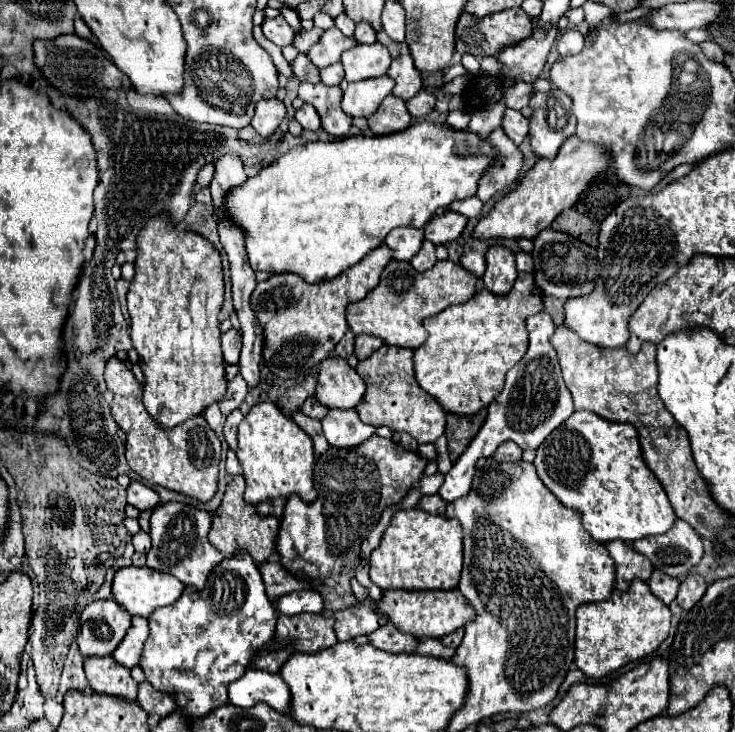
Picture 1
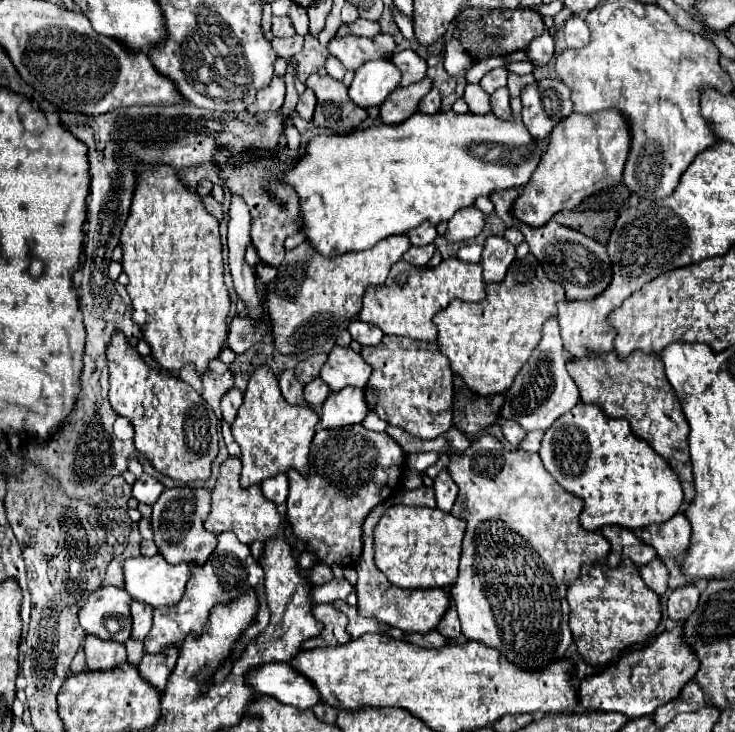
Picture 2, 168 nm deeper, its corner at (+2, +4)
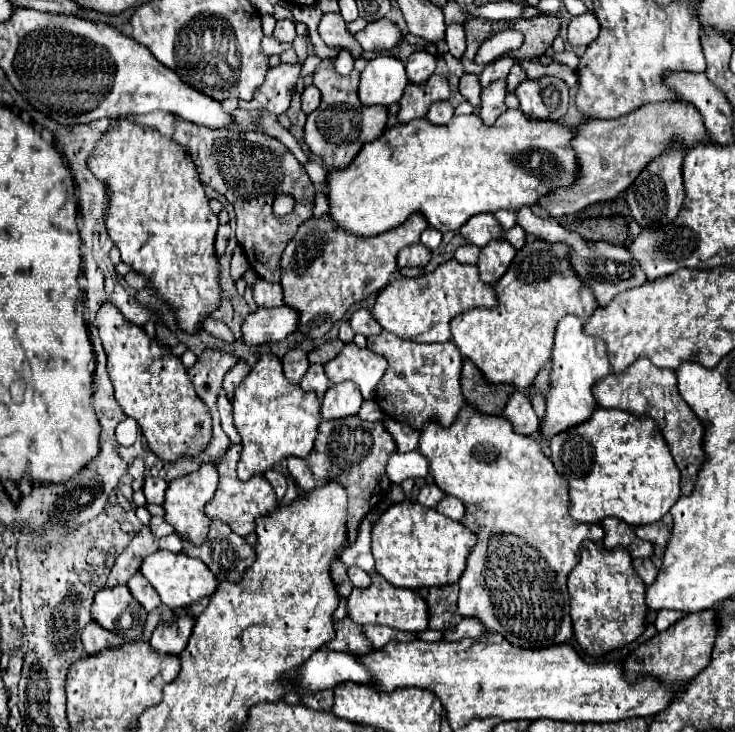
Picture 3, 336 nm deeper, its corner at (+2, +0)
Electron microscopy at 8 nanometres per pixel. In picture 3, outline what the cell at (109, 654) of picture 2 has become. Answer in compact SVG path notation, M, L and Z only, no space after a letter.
M90 622L84 632L82 632L82 644L84 644L84 650L86 654L98 654L98 650L104 650L104 648L116 648L116 646L122 646L124 640L104 628L100 628L96 622Z

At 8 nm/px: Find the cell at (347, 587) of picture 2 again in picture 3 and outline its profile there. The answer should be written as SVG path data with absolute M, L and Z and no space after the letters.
M348 568L348 578L354 582L354 586L356 588L364 588L364 586L370 586L370 576L364 572L364 570L360 570L360 568Z

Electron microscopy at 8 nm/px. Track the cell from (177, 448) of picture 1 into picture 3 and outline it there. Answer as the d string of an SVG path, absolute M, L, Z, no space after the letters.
M112 304L100 306L96 324L108 356L108 376L116 400L124 414L138 422L150 450L168 464L198 456L212 440L212 416L194 392L180 358L172 356L156 340L150 340L142 328L128 324Z

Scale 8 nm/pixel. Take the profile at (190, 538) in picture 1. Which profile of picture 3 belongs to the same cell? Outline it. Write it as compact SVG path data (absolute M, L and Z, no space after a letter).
M202 464L200 470L196 474L190 474L190 476L184 476L184 478L178 478L178 480L172 480L168 484L168 490L166 490L166 498L164 498L164 520L174 526L174 532L182 538L182 540L188 540L190 544L194 546L202 546L208 538L208 526L210 526L210 520L206 518L204 514L204 508L206 504L212 500L214 492L216 492L216 486L218 486L218 472L212 464Z

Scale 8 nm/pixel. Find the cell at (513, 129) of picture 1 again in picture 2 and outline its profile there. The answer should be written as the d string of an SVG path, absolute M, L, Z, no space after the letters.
M502 86L500 90L496 90L492 96L490 96L490 106L492 106L492 114L500 120L508 120L512 118L512 110L510 110L510 94L508 94L508 88Z

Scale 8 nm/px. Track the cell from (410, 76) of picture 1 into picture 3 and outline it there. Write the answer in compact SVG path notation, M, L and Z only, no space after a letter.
M424 50L414 52L406 62L406 74L412 84L426 82L434 74L434 68L436 68L436 58Z

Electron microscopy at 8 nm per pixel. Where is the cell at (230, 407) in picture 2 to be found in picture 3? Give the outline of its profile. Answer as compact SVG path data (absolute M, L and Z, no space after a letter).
M238 362L238 364L224 376L224 392L226 392L226 398L228 398L228 400L232 400L234 390L240 386L240 382L244 382L244 378L248 376L248 372L250 372L248 364Z

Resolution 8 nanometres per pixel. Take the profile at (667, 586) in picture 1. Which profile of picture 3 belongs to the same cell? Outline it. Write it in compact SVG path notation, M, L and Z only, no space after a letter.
M636 558L636 560L634 560L634 570L638 572L638 576L640 576L640 578L644 580L644 584L648 584L648 586L656 580L656 574L658 574L658 570L656 570L656 566L652 564L650 558L646 558L646 560Z

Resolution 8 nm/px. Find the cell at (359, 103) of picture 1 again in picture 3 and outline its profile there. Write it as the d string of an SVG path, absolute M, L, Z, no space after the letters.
M376 56L360 74L358 98L364 106L390 106L408 84L404 64L394 56Z

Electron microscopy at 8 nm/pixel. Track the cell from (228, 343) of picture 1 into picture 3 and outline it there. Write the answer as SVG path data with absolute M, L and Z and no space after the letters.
M288 306L258 308L242 322L242 342L248 346L258 346L264 342L284 340L296 330L296 324L298 314Z

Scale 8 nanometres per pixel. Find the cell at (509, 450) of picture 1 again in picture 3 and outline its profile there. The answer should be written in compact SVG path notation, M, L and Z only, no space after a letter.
M514 392L514 396L508 400L502 418L508 418L508 422L512 422L512 428L518 434L530 436L532 432L538 430L538 418L528 402L528 398L524 396L524 392Z

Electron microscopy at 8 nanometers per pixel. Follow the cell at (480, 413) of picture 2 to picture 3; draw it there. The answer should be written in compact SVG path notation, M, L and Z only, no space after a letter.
M464 360L460 384L462 384L462 394L466 402L488 416L500 416L514 390L512 386L484 382L478 368L468 360Z

